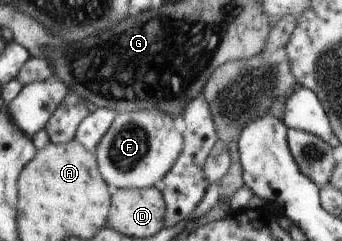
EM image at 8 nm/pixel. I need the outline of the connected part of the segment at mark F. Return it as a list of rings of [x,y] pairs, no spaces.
[[[161,111],[118,113],[113,126],[95,150],[101,174],[112,190],[147,190],[156,187],[159,181],[164,182],[184,151],[182,129],[182,123]]]

